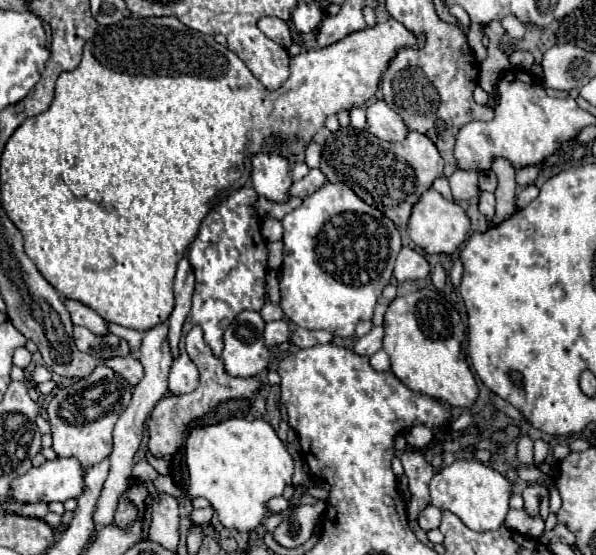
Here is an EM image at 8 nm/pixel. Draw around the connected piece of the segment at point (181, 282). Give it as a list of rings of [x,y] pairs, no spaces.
[[[183,258],[177,266],[177,276],[175,276],[175,308],[169,316],[169,348],[173,358],[179,356],[179,340],[181,340],[181,328],[183,322],[191,310],[191,296],[195,288],[195,276],[191,270],[191,264],[187,258]]]

